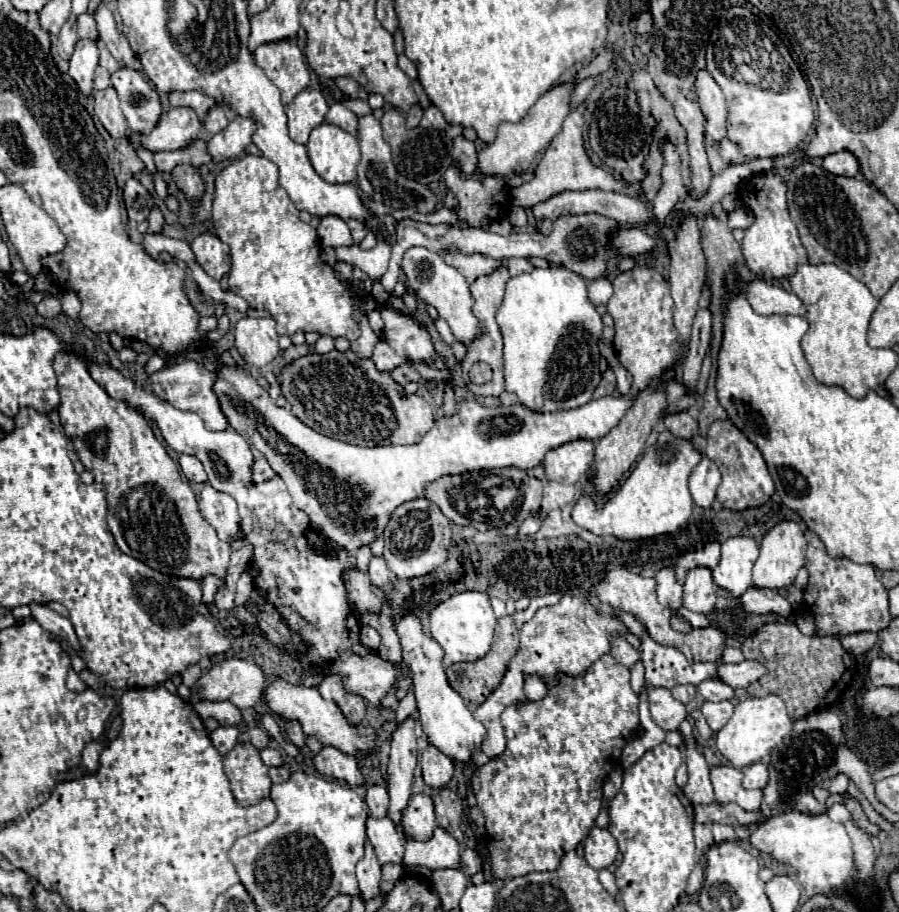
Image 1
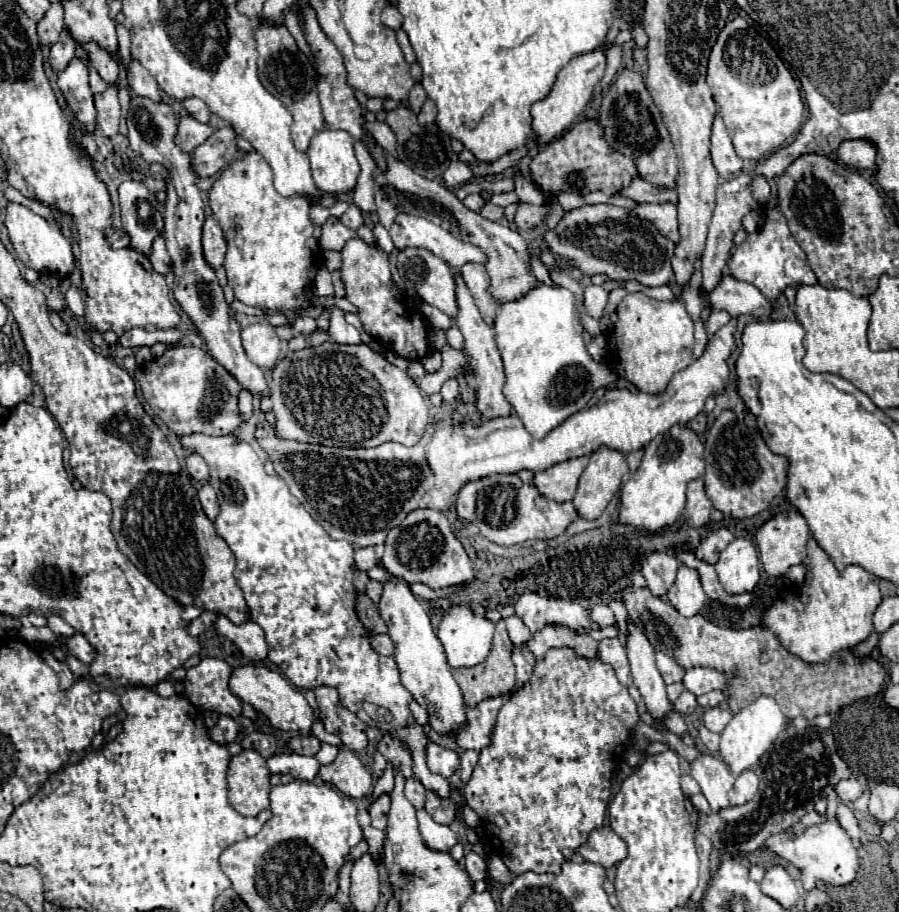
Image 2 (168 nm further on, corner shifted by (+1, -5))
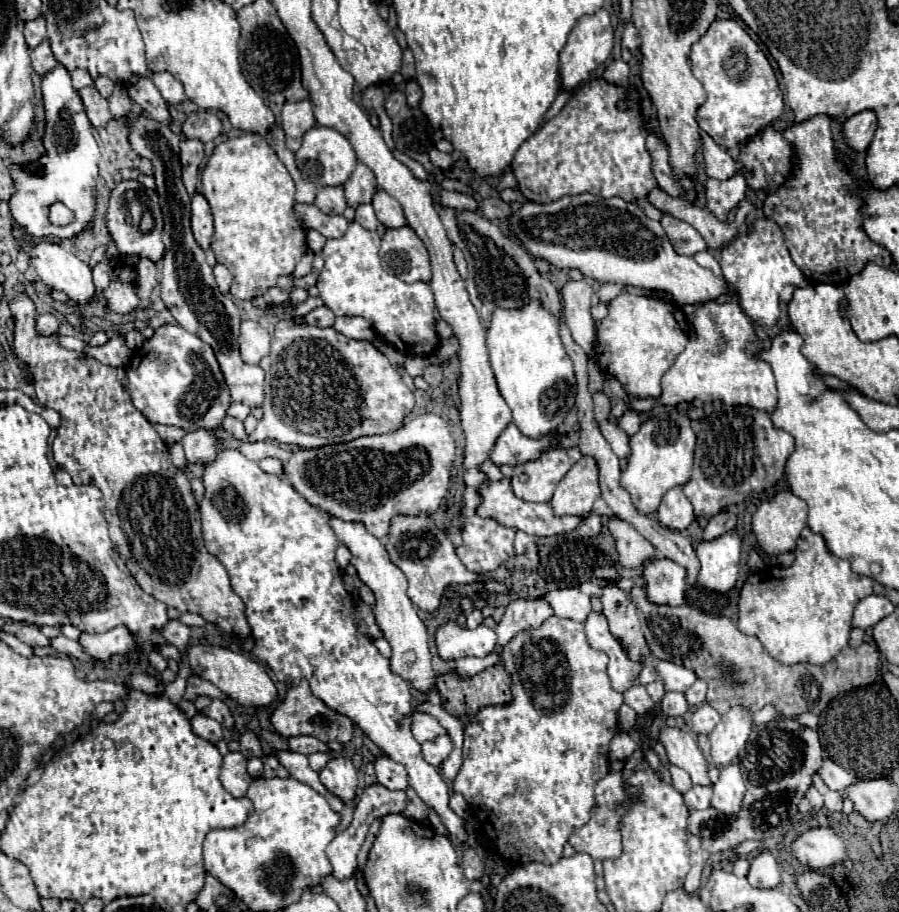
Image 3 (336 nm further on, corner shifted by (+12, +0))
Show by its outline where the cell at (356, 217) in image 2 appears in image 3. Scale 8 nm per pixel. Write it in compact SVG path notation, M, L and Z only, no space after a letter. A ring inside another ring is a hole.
M341 186L319 188L315 196L315 206L325 214L343 214L343 210L347 208L343 188Z

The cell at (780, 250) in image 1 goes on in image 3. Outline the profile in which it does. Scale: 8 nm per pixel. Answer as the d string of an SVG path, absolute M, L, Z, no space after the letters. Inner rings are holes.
M767 218L757 220L753 224L753 232L739 234L729 246L723 246L721 268L723 268L724 279L729 282L729 288L735 290L735 298L739 306L757 326L771 328L777 324L777 318L781 314L779 292L783 286L787 284L797 288L807 286L807 278L801 274L801 270L793 264L789 256L789 250L783 242L781 228Z

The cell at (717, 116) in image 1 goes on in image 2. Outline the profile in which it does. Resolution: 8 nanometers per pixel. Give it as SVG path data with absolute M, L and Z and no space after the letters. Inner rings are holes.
M720 115L714 117L714 125L712 125L712 145L710 145L710 155L714 161L716 171L720 173L720 177L728 179L736 173L742 171L742 159L736 155L730 135L724 127L724 121Z

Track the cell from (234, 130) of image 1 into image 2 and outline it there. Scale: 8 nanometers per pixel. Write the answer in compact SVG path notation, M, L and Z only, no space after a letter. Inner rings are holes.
M232 127L216 129L194 151L194 171L198 177L210 177L236 159L236 131Z

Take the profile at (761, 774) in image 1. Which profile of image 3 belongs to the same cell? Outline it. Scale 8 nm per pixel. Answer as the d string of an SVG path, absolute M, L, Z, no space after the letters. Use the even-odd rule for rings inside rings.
M731 764L721 770L719 782L713 784L711 806L727 816L737 816L741 808L741 800L745 794L745 782L741 778L739 766Z

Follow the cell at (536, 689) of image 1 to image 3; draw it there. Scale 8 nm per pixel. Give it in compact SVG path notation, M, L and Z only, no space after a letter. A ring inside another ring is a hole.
M489 654L487 658L461 658L461 660L451 660L451 670L459 674L459 678L467 680L479 672L483 672L489 666L495 666L499 662L497 654Z

